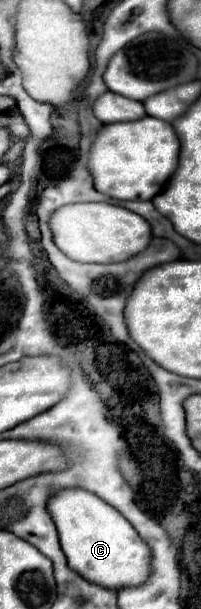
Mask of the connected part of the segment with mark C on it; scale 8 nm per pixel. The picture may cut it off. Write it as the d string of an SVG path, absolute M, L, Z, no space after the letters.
M62 490L48 500L48 512L58 528L68 564L84 580L108 590L142 586L152 576L150 546L138 536L134 526L110 504L86 490Z

